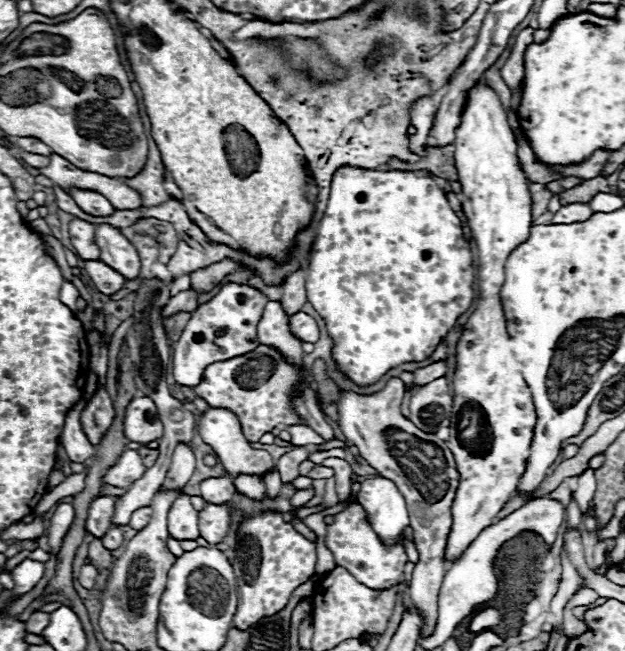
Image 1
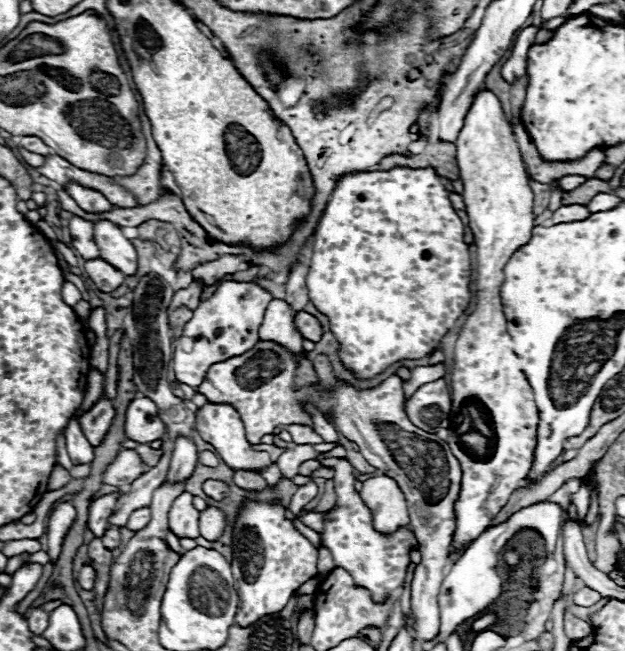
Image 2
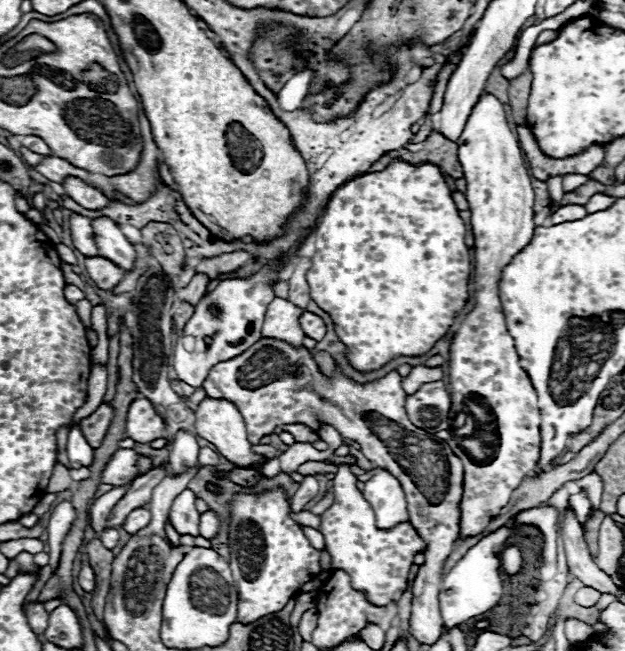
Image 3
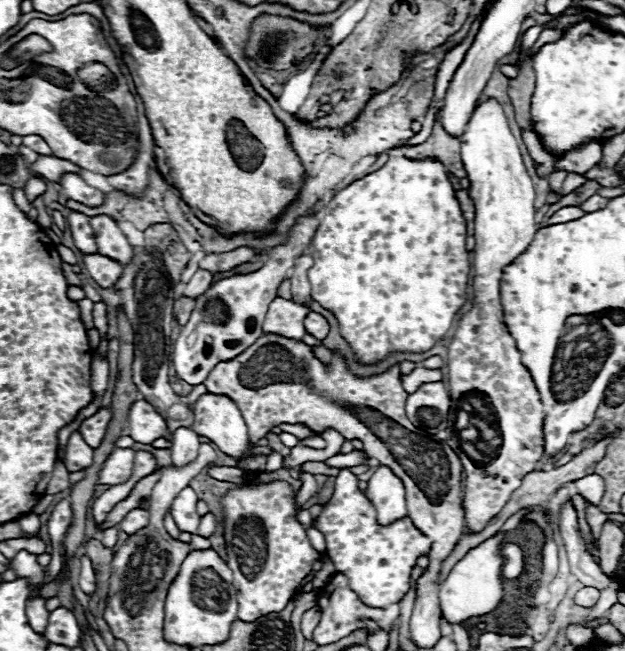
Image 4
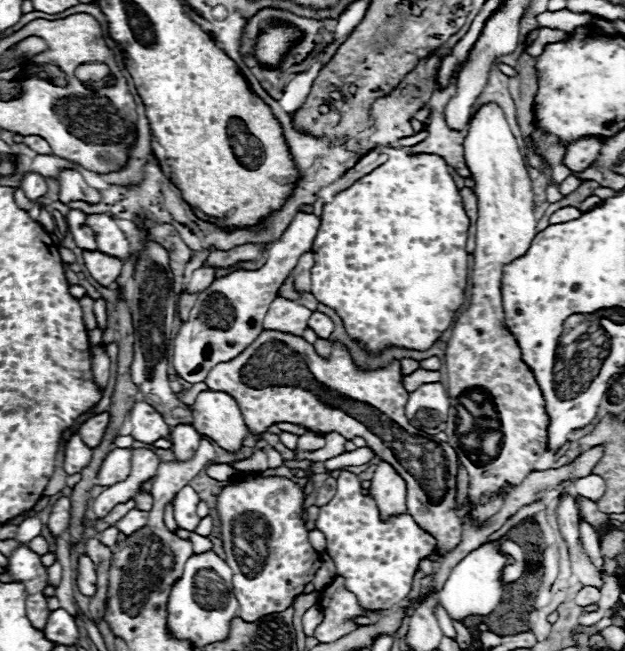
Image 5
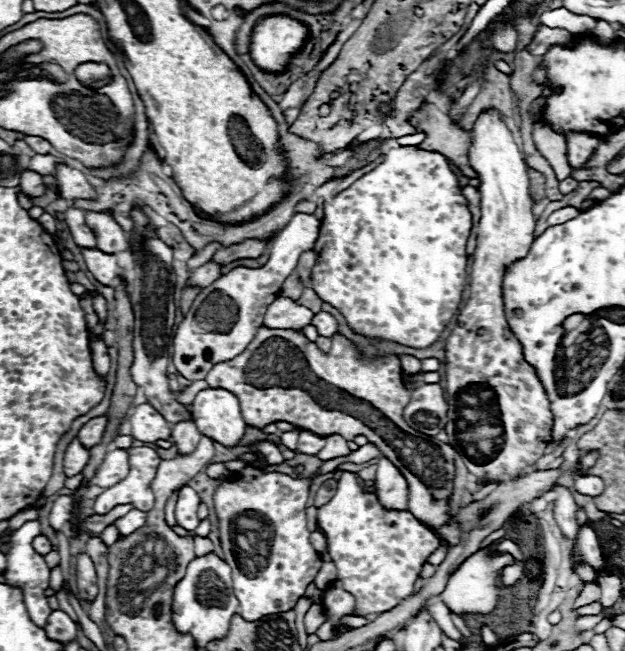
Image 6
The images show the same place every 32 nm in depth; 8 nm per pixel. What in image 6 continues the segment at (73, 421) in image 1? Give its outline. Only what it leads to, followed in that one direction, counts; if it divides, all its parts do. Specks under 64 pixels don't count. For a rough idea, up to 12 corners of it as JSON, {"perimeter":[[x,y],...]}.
{"perimeter":[[78,438],[64,454],[66,476],[80,474],[90,460],[90,450]]}

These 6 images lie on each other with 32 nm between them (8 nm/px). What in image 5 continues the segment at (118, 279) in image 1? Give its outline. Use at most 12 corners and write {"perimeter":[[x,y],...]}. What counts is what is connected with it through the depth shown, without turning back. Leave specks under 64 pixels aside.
{"perimeter":[[84,252],[84,264],[100,286],[110,288],[122,272],[120,260]]}

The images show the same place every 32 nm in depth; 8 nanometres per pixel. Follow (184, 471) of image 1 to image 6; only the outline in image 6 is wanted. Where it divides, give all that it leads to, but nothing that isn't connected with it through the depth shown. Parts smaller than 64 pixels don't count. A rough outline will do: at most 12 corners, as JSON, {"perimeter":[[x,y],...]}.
{"perimeter":[[192,420],[172,426],[178,456],[194,452],[202,434]]}

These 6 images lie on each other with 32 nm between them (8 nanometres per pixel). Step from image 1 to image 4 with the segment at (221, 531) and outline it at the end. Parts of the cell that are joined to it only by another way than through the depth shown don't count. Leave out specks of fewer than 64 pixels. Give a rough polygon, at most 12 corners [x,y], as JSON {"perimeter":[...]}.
{"perimeter":[[214,514],[200,518],[198,534],[210,538],[216,532]]}

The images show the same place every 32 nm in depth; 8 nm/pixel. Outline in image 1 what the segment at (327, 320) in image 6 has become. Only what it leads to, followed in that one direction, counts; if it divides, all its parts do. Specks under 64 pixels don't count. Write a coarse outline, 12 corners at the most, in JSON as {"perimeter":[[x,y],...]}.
{"perimeter":[[304,312],[290,316],[290,332],[300,342],[320,336],[314,318]]}

